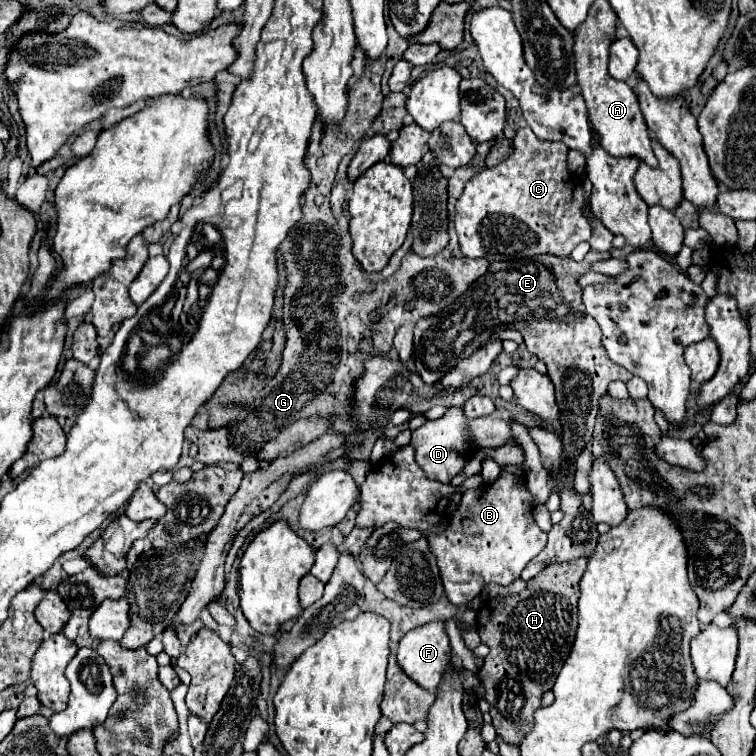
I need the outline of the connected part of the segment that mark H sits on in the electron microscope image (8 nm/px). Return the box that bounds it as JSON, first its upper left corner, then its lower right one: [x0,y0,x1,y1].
[478,560,588,746]

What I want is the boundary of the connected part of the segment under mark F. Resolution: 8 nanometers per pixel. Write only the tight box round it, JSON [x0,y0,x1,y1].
[398,620,452,690]

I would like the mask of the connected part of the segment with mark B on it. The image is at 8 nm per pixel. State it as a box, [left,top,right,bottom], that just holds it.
[428,474,546,606]

